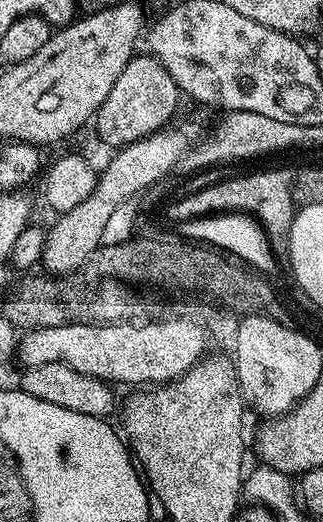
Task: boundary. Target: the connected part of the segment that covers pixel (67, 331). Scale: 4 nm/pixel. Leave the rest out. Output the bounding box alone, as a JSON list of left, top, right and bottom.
[18,323,210,386]

